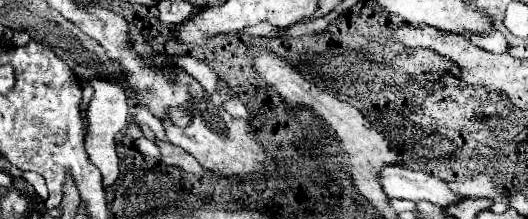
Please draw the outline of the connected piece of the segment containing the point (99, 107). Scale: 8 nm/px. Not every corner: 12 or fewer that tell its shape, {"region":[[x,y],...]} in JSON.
{"region":[[90,79],[86,153],[108,189],[118,177],[114,135],[128,125],[126,93]]}

